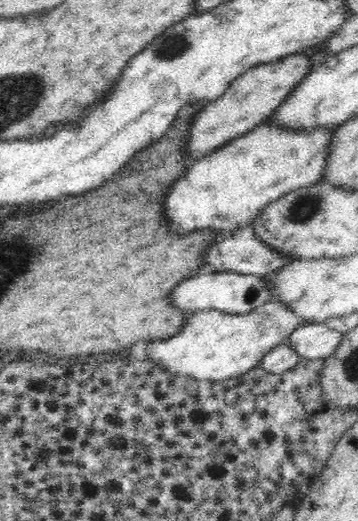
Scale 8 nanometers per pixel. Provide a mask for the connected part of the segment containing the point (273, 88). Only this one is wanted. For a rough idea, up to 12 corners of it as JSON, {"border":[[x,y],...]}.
{"border":[[293,53],[251,67],[193,117],[200,158],[265,124],[312,70]]}

